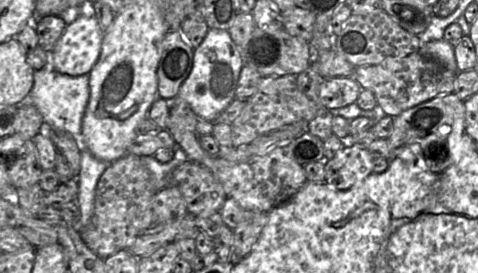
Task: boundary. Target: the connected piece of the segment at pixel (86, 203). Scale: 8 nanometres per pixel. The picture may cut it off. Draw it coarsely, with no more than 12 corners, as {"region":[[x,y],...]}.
{"region":[[82,149],[77,175],[80,220],[85,227],[93,213],[96,186],[112,162]]}

